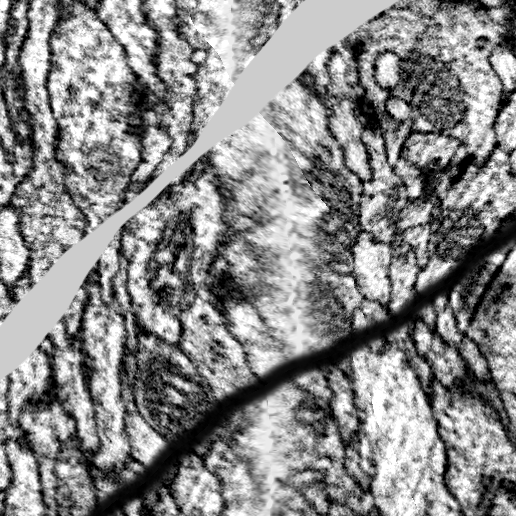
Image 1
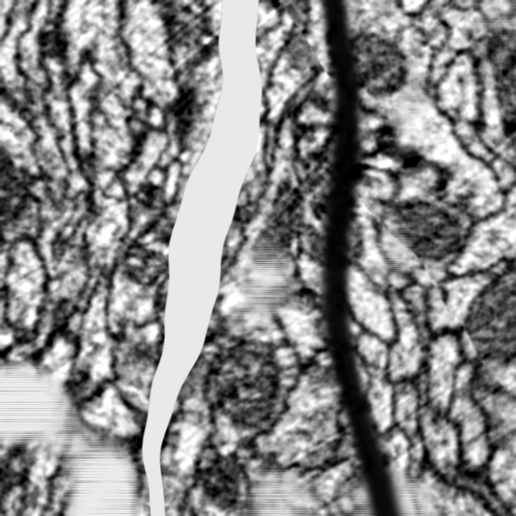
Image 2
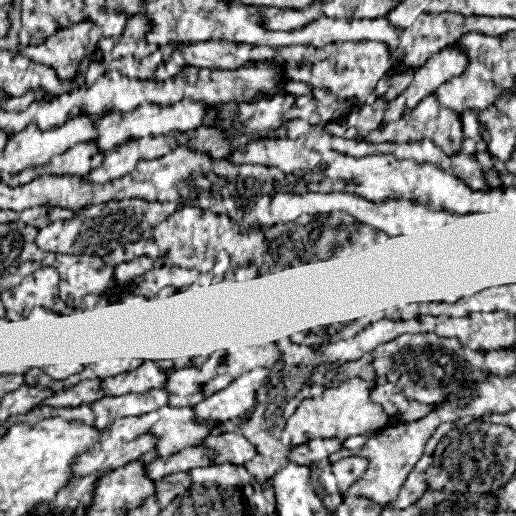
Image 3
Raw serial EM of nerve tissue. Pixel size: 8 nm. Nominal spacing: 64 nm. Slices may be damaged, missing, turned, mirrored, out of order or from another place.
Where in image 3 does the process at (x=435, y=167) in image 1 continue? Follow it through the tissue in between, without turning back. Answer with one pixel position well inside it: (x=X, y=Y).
(x=431, y=369)

